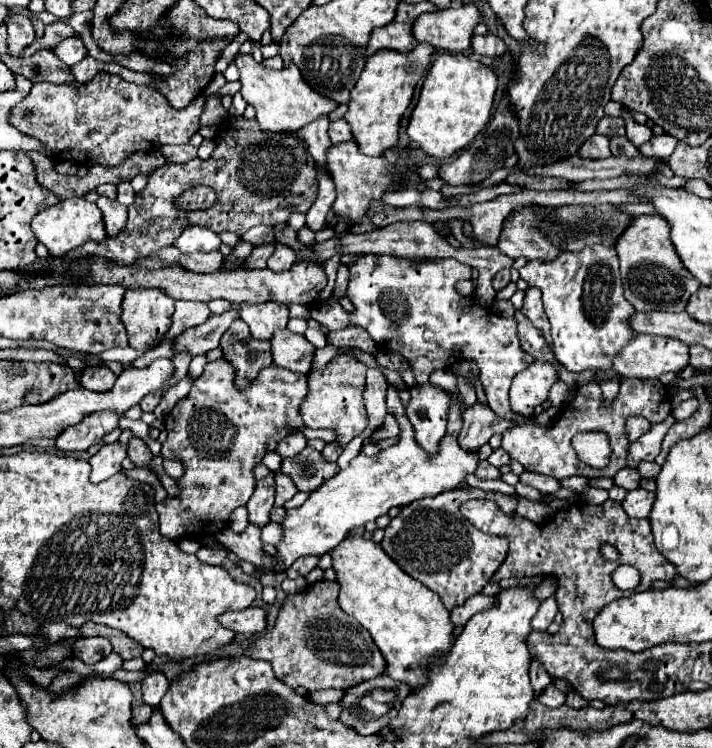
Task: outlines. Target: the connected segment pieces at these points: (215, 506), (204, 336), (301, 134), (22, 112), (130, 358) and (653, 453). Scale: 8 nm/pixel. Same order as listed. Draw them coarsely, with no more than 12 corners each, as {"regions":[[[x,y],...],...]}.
{"regions":[[[218,358],[164,420],[162,536],[216,534],[304,426],[306,376]],[[232,304],[222,316],[212,314],[204,324],[176,338],[176,350],[192,356],[220,344],[226,328],[238,318]],[[316,120],[293,133],[322,166],[330,120]],[[108,72],[34,84],[10,110],[54,158],[90,168],[188,144],[202,94],[170,108]],[[114,348],[98,354],[104,362],[130,364],[138,358],[134,348]],[[674,418],[652,424],[630,444],[628,466],[654,460]]]}

